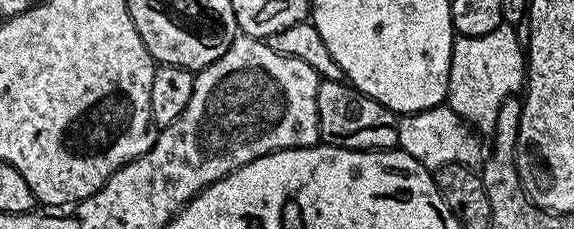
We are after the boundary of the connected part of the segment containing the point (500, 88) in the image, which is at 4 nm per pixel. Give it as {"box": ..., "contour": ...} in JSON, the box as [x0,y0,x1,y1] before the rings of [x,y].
{"box":[447,24,527,135],"contour":[[[503,24],[495,32],[487,32],[487,36],[458,37],[454,41],[447,105],[478,135],[492,135],[503,100],[514,97],[525,85],[527,54],[517,33],[514,27]]]}

